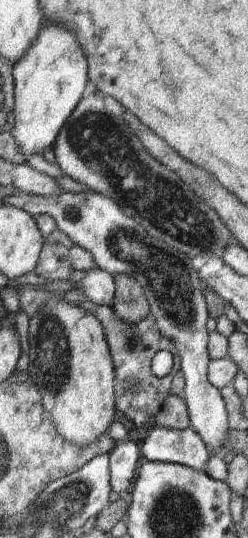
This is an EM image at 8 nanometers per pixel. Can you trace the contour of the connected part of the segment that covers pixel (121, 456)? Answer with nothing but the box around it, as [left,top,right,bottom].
[109,440,140,497]

